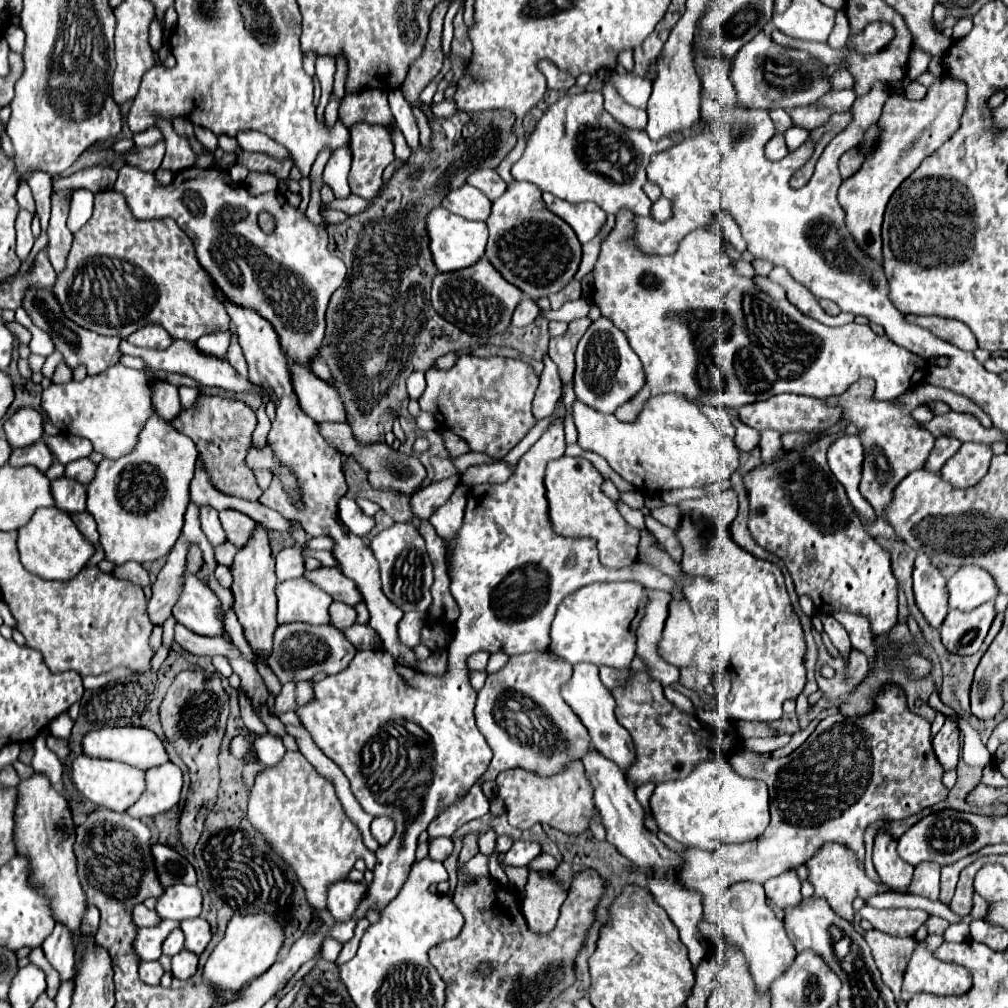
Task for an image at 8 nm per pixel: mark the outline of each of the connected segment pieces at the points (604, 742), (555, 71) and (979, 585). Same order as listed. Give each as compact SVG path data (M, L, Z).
M575 664L569 682L565 684L565 688L561 688L561 696L575 710L575 714L579 716L583 726L589 730L591 746L595 750L599 750L605 758L613 760L621 770L625 770L625 766L629 766L635 758L631 734L617 722L617 718L613 714L615 700L611 696L611 690L607 690L603 686L603 682L599 678L599 668L593 664Z
M541 60L541 62L539 62L539 70L541 70L543 76L547 78L547 88L549 88L549 90L563 90L563 92L567 92L567 90L575 84L575 80L573 80L571 74L559 70L559 68L557 68L553 62L549 62L549 60Z
M961 566L947 582L951 610L975 610L997 596L991 574L979 566Z

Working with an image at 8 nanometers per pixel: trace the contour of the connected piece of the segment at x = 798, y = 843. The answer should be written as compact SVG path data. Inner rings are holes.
M883 684L875 694L873 702L875 708L869 714L845 718L841 712L835 712L833 716L821 720L815 732L785 758L769 758L767 762L759 762L753 752L743 752L735 754L729 760L737 774L763 780L769 786L771 822L759 838L739 846L721 846L713 852L687 848L687 852L683 854L685 866L681 870L681 878L685 886L703 894L705 920L717 920L717 912L711 912L711 900L723 894L731 884L741 880L763 884L777 874L795 870L797 866L813 858L813 854L817 854L817 850L821 850L825 842L841 842L843 846L849 846L849 850L853 850L857 854L857 860L863 864L863 834L869 824L877 820L909 818L911 814L921 812L923 808L933 806L935 802L947 796L947 788L941 782L941 762L937 762L937 756L933 754L931 746L931 722L909 710L907 694L897 684Z

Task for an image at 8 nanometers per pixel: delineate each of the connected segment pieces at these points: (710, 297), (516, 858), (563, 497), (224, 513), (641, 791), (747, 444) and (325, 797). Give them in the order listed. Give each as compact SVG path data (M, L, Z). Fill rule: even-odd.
M621 210L613 230L601 242L593 276L593 300L601 306L601 312L625 332L645 370L645 386L635 394L635 398L629 398L629 402L619 406L615 412L615 416L623 422L633 422L645 400L661 392L677 392L693 402L709 406L741 408L783 392L827 398L843 394L861 378L873 378L879 390L879 400L885 400L897 398L901 392L913 388L917 378L923 382L929 370L929 362L923 356L897 346L887 336L875 334L867 324L851 322L829 328L801 314L801 310L787 300L775 300L763 294L751 278L743 278L735 272L731 258L723 250L721 236L715 236L703 228L689 232L681 240L675 254L641 254L641 248L635 244L635 214Z
M517 840L517 842L509 848L509 852L505 853L503 864L505 864L505 866L516 867L527 866L537 854L541 854L539 844L535 844L535 842L525 842L525 840Z
M561 456L553 462L549 462L547 472L545 472L549 518L553 522L553 528L561 536L591 536L591 538L595 538L597 548L599 548L599 562L605 568L621 570L637 560L639 530L629 526L623 520L623 516L617 512L613 500L609 496L605 496L605 492L601 490L601 482L605 482L605 478L585 458ZM629 530L631 530L631 538L629 538ZM629 540L631 540L631 550L629 550Z
M221 510L219 518L221 518L221 526L227 534L227 540L231 544L235 544L237 548L241 548L249 540L251 530L255 528L255 522L247 514L241 514L237 510Z
M647 784L647 786L639 786L639 788L635 790L637 800L643 804L643 810L645 810L645 812L647 812L647 810L651 810L651 808L649 808L649 798L651 798L653 788L655 788L655 784Z
M731 410L731 422L735 426L735 444L737 444L737 448L741 448L741 450L753 450L759 444L759 432L755 428L747 426L739 418L737 410Z
M285 752L285 758L265 768L249 794L249 824L261 834L271 850L297 874L307 902L325 910L327 886L345 880L355 860L363 858L373 870L375 854L363 844L359 830L345 816L333 782L317 772L301 752Z

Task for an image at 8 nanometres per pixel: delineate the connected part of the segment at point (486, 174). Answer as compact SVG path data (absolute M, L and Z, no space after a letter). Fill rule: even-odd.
M475 170L473 174L469 174L467 182L471 186L479 188L491 200L499 198L505 192L505 188L507 188L507 184L499 178L499 174L495 170Z

